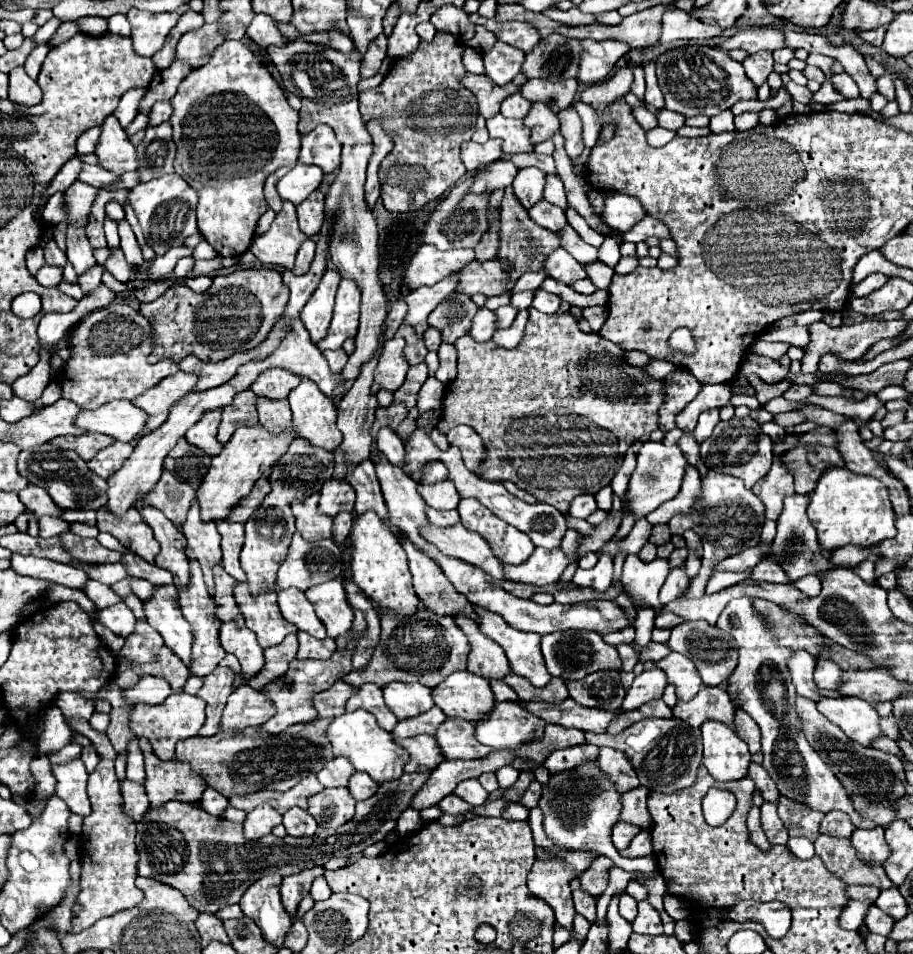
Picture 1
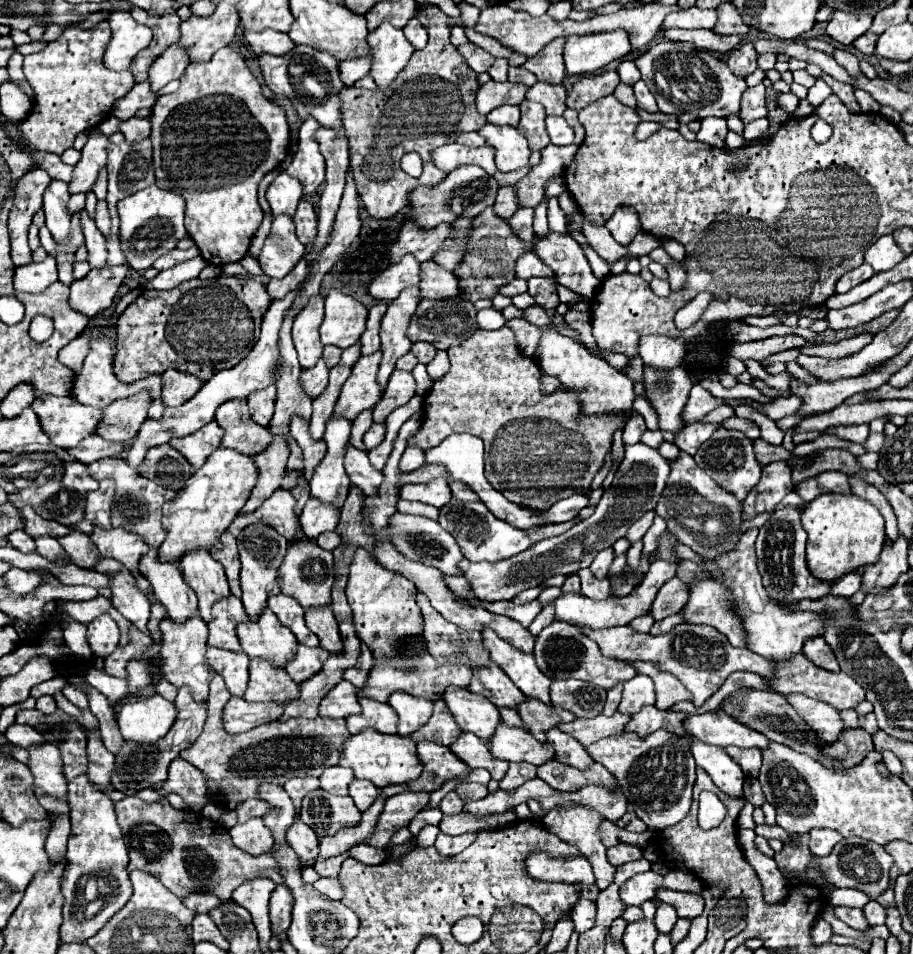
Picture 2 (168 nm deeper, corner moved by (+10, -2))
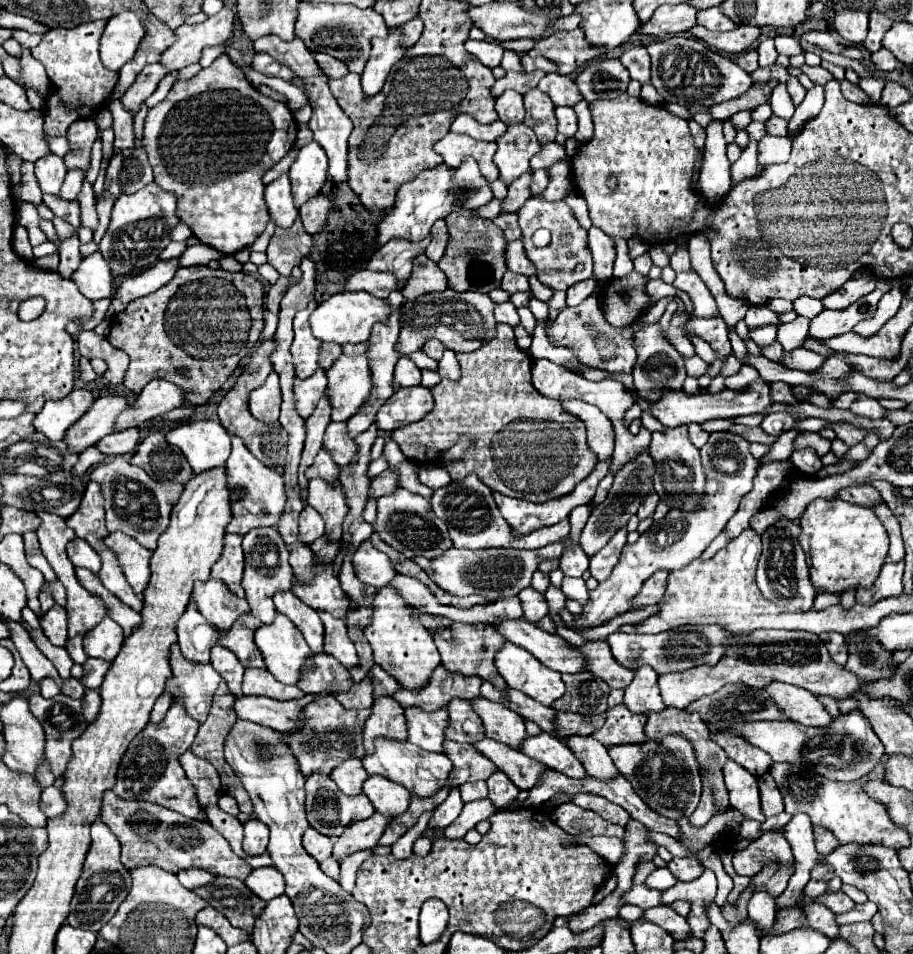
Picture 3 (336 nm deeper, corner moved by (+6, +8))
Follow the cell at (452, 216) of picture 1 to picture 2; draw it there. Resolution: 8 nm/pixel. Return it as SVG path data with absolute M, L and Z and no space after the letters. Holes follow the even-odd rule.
M414 220L406 222L400 230L396 244L392 246L390 260L396 262L400 256L412 252L420 262L434 258L434 254L444 246L444 240L452 238L452 224L438 224L436 228L424 230Z

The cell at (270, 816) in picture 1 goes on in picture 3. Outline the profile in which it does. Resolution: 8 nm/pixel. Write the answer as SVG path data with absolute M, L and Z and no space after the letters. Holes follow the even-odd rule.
M250 820L244 824L244 852L248 856L264 854L268 846L268 826L264 826L258 820Z

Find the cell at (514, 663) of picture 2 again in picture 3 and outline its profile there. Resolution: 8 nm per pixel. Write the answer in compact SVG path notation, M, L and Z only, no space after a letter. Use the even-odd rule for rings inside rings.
M506 642L504 650L496 654L496 668L506 680L508 688L520 690L544 706L552 706L552 702L566 692L558 672L552 672L530 652L512 642Z

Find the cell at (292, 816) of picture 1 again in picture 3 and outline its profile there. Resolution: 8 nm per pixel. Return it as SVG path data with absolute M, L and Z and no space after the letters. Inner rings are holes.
M308 828L304 834L304 848L318 862L324 862L332 854L332 844L334 844L332 838L322 836L320 832L316 832L312 828Z

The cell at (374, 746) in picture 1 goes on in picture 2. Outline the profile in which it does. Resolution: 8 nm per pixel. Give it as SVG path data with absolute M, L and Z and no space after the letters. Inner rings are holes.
M372 728L352 734L344 740L338 764L352 768L356 778L370 780L378 788L384 788L388 784L404 784L404 782L420 776L420 760L416 760L414 742L404 736L398 736L398 734L376 732Z

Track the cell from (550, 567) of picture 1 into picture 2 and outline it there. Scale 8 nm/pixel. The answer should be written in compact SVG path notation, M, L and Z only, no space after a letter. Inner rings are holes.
M638 442L634 446L626 446L626 456L614 474L614 482L610 490L602 496L598 502L596 512L572 526L568 532L544 538L530 546L528 550L500 562L470 562L462 560L460 570L470 580L474 594L482 600L512 600L516 594L520 594L526 588L534 588L548 580L554 574L576 574L580 568L590 566L590 562L596 558L596 554L604 548L610 548L618 538L624 536L624 532L630 528L632 522L636 522L644 512L654 510L670 474L670 462L658 454L658 450Z

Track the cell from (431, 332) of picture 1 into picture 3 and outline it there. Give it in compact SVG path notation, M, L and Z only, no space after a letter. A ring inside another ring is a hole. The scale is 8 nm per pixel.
M428 340L426 344L424 344L424 348L422 348L430 358L434 358L434 360L440 360L442 358L442 354L444 354L444 344L440 342L440 340Z

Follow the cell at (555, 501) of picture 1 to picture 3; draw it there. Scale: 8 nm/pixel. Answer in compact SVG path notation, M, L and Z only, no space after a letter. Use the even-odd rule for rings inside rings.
M498 324L496 338L492 338L492 342L486 342L480 350L476 350L472 354L456 354L456 358L462 368L462 378L458 382L442 380L436 388L432 388L432 396L436 402L432 414L428 414L420 422L396 428L390 434L390 438L396 440L396 444L404 452L404 456L416 464L422 464L422 462L432 464L440 458L442 452L446 452L448 448L452 448L458 442L458 436L470 436L472 438L472 448L468 450L470 454L464 454L460 460L448 462L444 466L452 480L460 480L460 478L468 476L470 472L476 472L488 488L492 488L494 492L500 492L504 496L510 496L510 498L546 502L546 500L568 496L576 488L576 484L582 482L594 470L596 456L586 444L584 422L580 422L576 416L564 412L564 408L560 406L558 400L544 398L532 386L532 376L530 376L532 358L530 358L530 354L526 354L524 350L520 350L516 346L514 330L510 326ZM522 422L558 422L558 424L566 426L566 430L570 432L570 438L558 438L558 444L550 444L550 440L542 440L542 438L520 438L520 436L516 436L520 432L514 432L514 430L520 430L522 426L518 426L518 424L522 424Z

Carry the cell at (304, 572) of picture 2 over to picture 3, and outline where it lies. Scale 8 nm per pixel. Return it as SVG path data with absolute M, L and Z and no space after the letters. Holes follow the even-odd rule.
M332 564L320 568L314 566L314 580L312 584L300 584L294 582L292 592L310 608L330 612L336 618L346 618L346 614L354 608L350 604L350 598L342 590L338 578L332 574Z

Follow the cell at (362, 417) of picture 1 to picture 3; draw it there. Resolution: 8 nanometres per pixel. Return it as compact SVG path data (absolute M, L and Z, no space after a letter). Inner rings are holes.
M320 478L310 480L308 504L324 518L326 538L330 542L340 540L342 538L342 522L344 522L344 516L348 514L348 506L346 506L346 498L344 498L340 482L336 482L334 486L328 486Z

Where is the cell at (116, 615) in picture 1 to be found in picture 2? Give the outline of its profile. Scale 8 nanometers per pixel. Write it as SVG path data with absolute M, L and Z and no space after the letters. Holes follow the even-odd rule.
M102 614L88 624L88 642L92 642L92 650L96 656L110 656L118 646L120 630L110 618L110 614Z

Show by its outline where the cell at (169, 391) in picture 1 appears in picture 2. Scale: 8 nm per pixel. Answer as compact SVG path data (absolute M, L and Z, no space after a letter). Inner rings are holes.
M142 390L134 396L114 400L104 408L104 424L96 428L96 434L104 436L110 442L130 444L138 434L142 422L148 418L148 408L152 404L150 390Z

